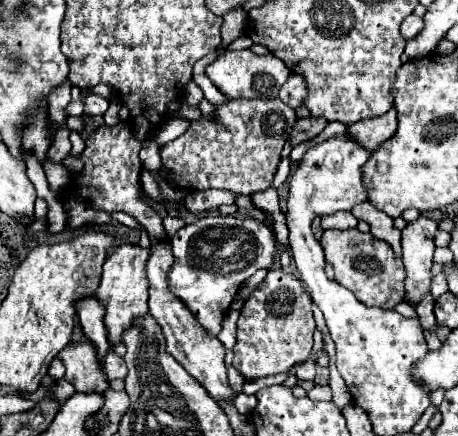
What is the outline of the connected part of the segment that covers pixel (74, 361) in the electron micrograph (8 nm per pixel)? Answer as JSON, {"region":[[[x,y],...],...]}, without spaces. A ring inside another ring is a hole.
{"region":[[[72,342],[60,352],[60,358],[66,366],[66,380],[74,384],[78,392],[106,392],[108,376],[100,368],[96,348],[88,342]]]}

